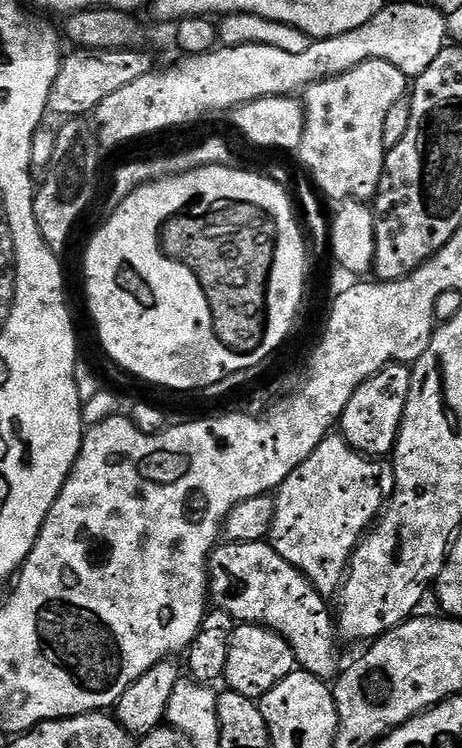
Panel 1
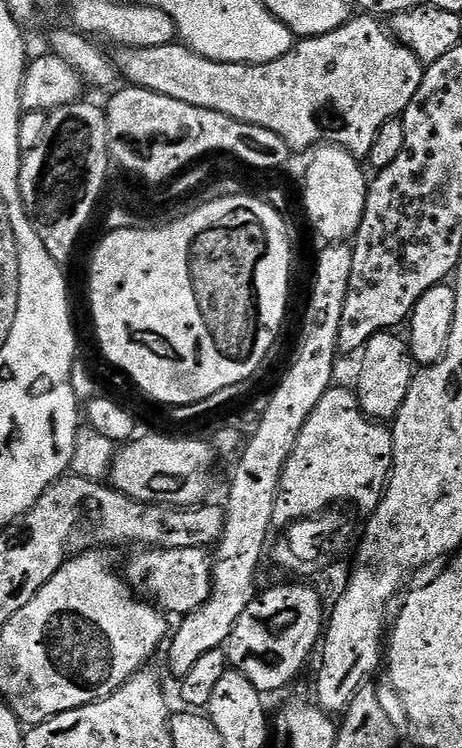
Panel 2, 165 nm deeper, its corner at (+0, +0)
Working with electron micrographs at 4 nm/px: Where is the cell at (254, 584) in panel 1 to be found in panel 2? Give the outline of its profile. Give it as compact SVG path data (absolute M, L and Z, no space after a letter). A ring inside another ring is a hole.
M148 548L140 550L137 556L132 556L128 560L128 572L126 580L129 585L139 592L141 597L147 598L155 604L161 612L173 614L177 612L177 617L183 618L188 613L198 610L208 600L212 593L212 567L213 561L210 559L210 552L207 548L191 548L190 550L174 550L173 548Z

